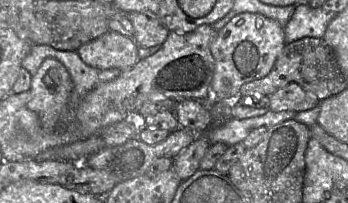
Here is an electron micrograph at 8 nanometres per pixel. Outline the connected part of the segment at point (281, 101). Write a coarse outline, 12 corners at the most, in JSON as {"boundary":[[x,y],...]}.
{"boundary":[[290,83],[269,96],[273,112],[303,112],[321,101]]}

